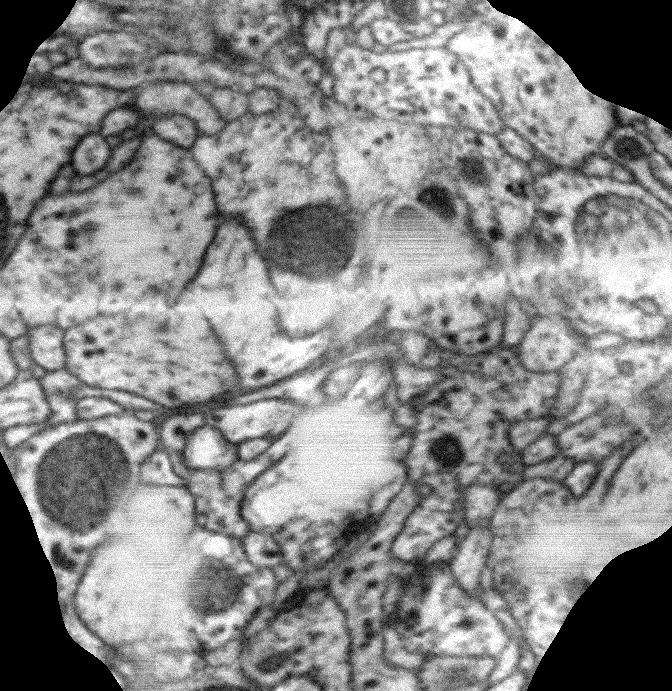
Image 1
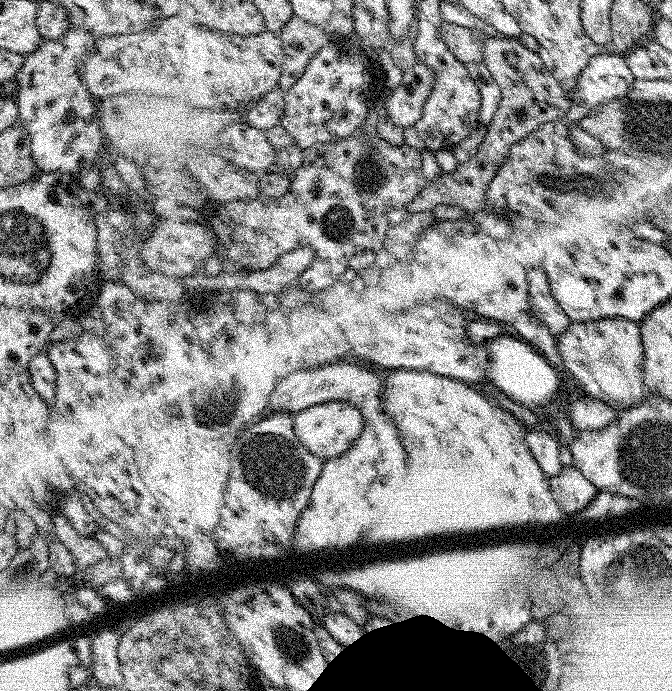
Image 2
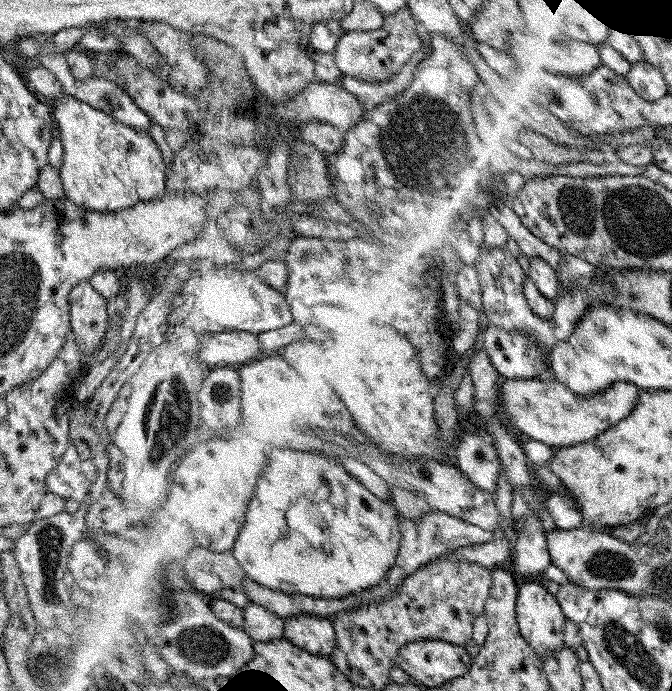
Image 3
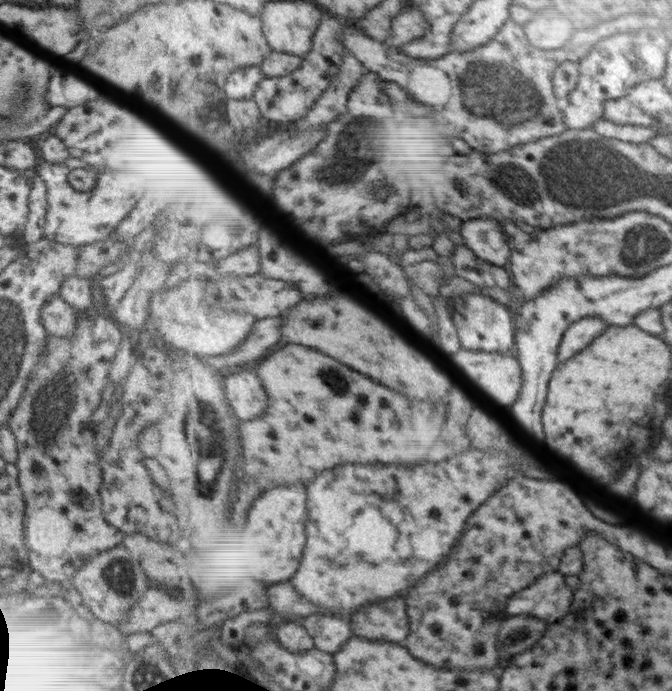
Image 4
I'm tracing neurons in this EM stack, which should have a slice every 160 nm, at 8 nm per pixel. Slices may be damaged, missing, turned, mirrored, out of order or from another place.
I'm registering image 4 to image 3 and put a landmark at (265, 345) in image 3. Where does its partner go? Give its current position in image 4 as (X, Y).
(286, 334)

